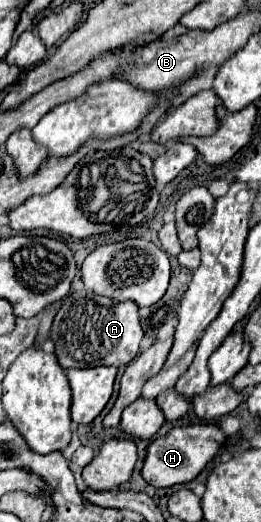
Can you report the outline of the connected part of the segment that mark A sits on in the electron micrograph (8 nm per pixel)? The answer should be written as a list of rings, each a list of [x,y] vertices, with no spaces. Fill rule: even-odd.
[[[91,291],[69,293],[57,311],[51,327],[51,341],[61,367],[95,367],[95,365],[127,365],[135,359],[143,331],[139,325],[137,305],[133,301],[113,301]]]

